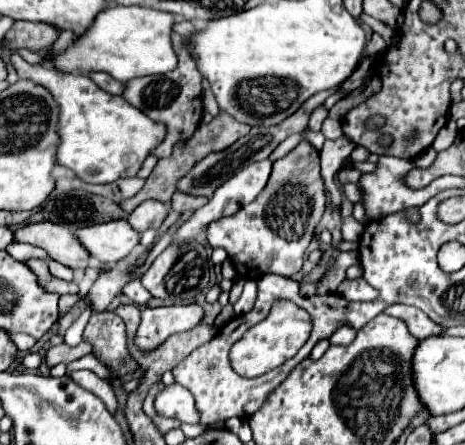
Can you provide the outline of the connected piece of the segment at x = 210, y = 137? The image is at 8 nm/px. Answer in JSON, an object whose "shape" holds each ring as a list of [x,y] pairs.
{"shape":[[[219,111],[219,115],[217,115],[211,123],[207,123],[207,125],[201,123],[201,125],[197,127],[193,139],[185,139],[185,143],[177,143],[177,147],[173,149],[173,155],[171,155],[171,157],[159,159],[159,163],[155,165],[153,173],[151,173],[149,179],[145,181],[143,189],[141,189],[137,195],[133,195],[133,197],[121,201],[119,205],[123,207],[123,211],[131,213],[139,203],[143,203],[143,201],[147,201],[147,199],[157,199],[157,201],[169,203],[169,201],[171,201],[171,195],[175,193],[175,183],[177,183],[177,179],[181,179],[181,175],[185,175],[185,171],[189,171],[189,169],[191,169],[197,161],[201,161],[207,153],[227,149],[227,147],[229,147],[231,143],[235,143],[239,137],[243,137],[245,133],[249,133],[249,129],[251,129],[249,125],[237,123],[231,115],[225,115],[225,111]]]}

